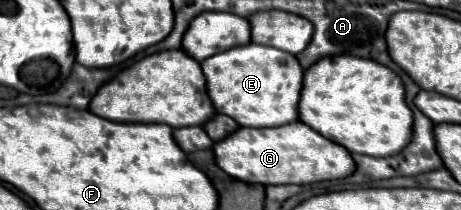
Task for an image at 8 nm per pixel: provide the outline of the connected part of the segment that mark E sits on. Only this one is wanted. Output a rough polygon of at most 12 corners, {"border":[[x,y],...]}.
{"border":[[250,42],[204,60],[216,110],[240,126],[298,120],[296,56]]}

